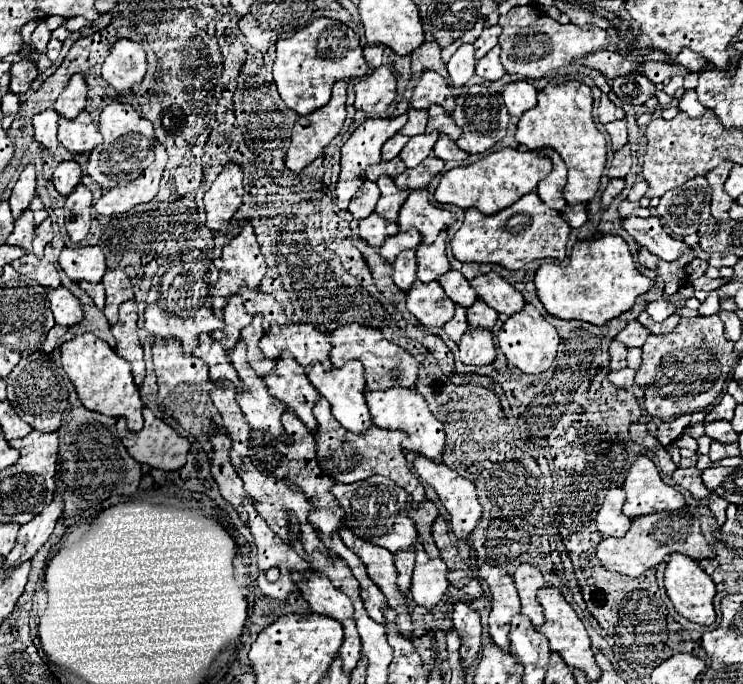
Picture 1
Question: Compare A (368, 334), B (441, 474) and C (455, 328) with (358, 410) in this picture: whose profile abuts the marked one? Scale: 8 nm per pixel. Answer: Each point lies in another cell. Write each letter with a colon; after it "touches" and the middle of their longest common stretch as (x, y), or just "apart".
A: touches (361, 365)
B: apart
C: apart

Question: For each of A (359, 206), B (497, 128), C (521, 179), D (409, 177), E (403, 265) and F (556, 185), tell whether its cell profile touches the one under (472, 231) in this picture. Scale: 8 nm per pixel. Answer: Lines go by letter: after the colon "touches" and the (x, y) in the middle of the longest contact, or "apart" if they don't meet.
A: apart
B: apart
C: touches (503, 208)
D: apart
E: apart
F: touches (546, 202)

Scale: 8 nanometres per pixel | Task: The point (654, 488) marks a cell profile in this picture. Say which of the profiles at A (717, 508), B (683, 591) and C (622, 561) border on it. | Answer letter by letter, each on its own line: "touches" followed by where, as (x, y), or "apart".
A: apart
B: apart
C: touches (657, 512)

